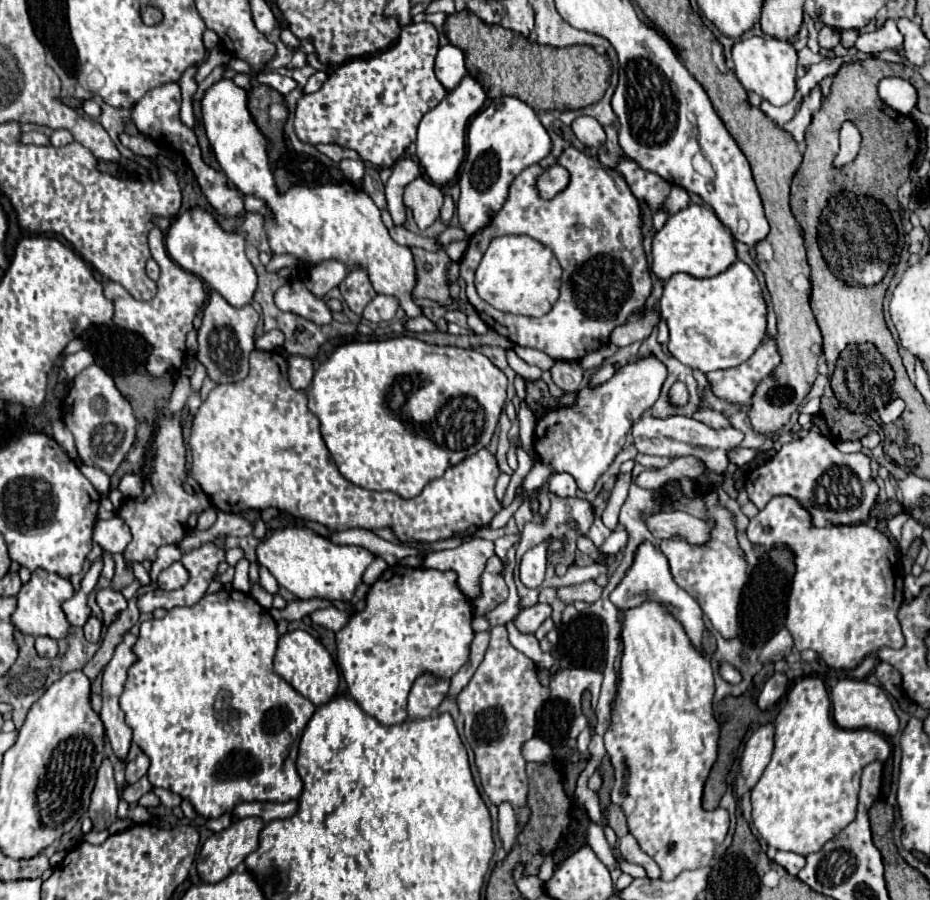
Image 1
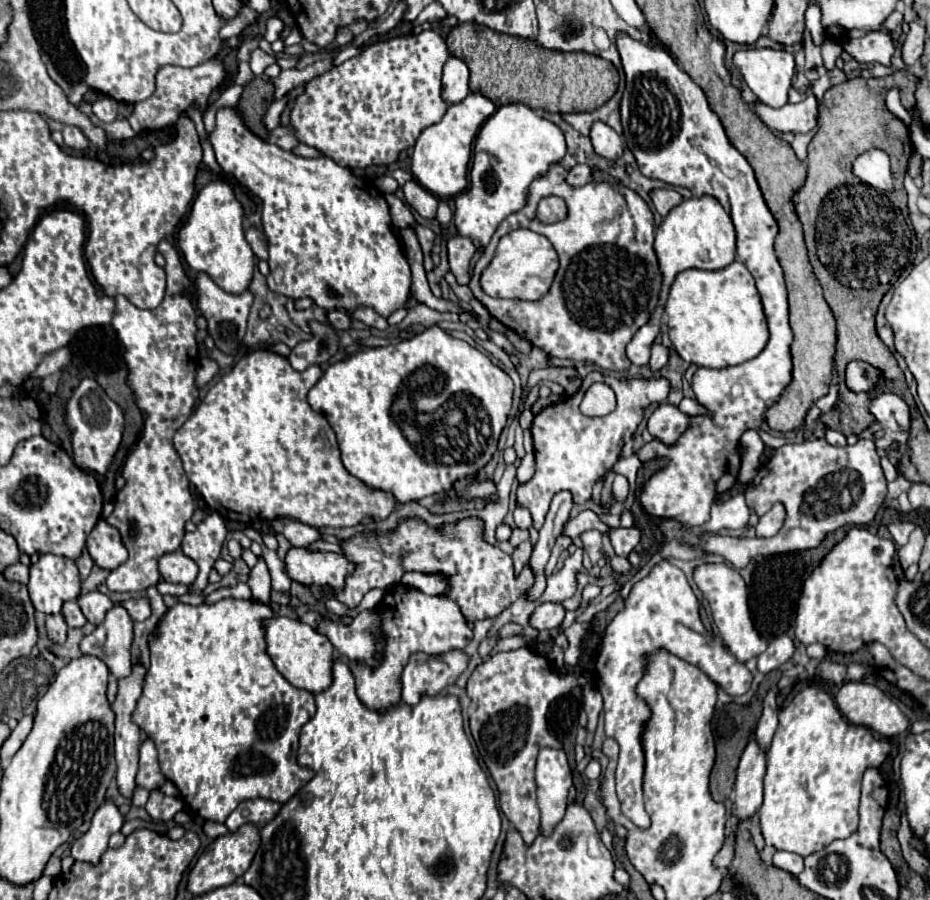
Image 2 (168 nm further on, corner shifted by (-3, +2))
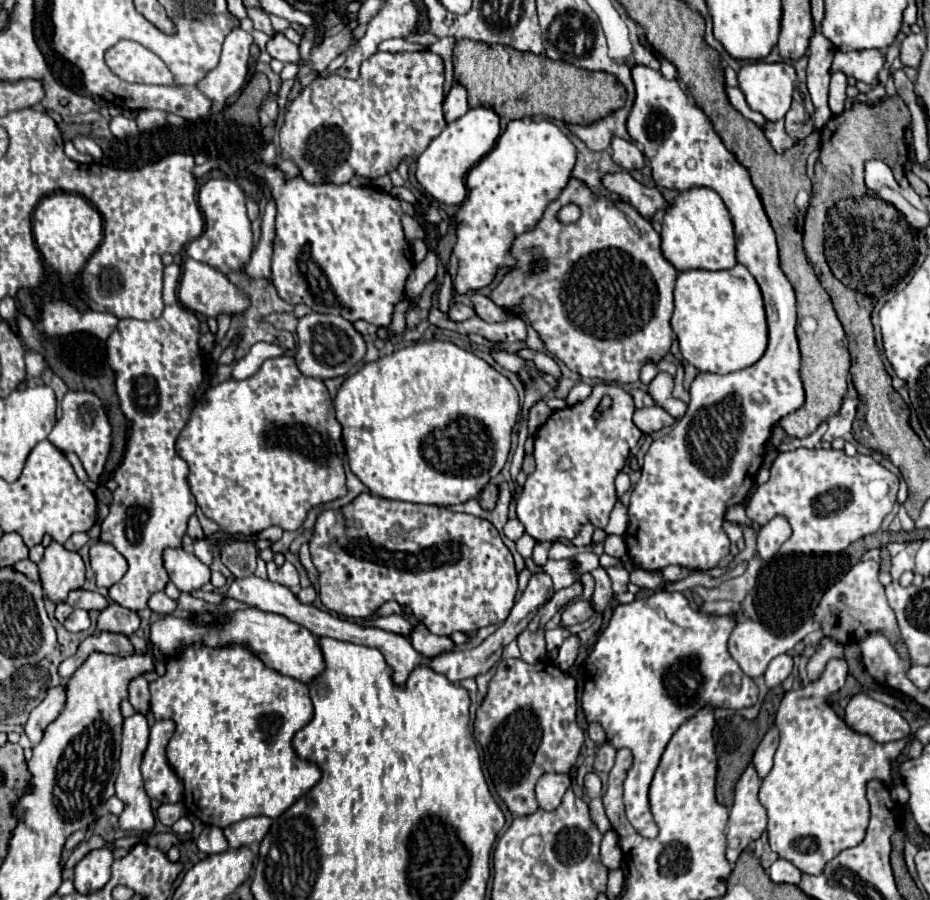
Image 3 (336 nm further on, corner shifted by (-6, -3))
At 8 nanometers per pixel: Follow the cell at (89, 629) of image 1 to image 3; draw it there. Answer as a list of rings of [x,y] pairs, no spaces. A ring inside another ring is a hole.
[[[74,590],[74,592],[70,592],[70,596],[68,596],[68,600],[66,600],[72,608],[82,608],[82,610],[98,610],[98,612],[102,612],[104,608],[108,608],[108,600],[102,596],[102,594],[98,594],[98,592],[88,592],[88,590]]]

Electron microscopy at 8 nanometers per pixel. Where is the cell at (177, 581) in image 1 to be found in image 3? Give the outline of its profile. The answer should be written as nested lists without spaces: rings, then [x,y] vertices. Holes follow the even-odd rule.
[[[182,548],[164,550],[164,568],[170,576],[170,582],[174,582],[180,592],[190,592],[210,582],[210,568]]]

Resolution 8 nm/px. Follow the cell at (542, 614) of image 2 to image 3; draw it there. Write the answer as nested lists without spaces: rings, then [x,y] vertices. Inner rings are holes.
[[[576,600],[576,602],[570,602],[564,610],[562,610],[562,618],[560,618],[560,626],[566,628],[566,626],[574,626],[574,624],[580,624],[580,622],[586,622],[590,616],[592,616],[592,606],[590,602],[584,602],[584,600]]]

